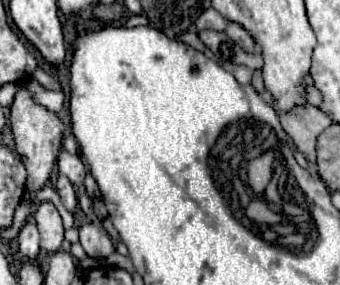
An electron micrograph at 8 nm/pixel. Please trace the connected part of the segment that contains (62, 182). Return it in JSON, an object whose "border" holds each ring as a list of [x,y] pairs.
{"border":[[[58,174],[58,178],[56,178],[54,186],[56,186],[58,194],[60,194],[60,200],[62,200],[62,204],[64,204],[64,206],[66,206],[70,212],[74,212],[74,210],[76,210],[76,192],[74,192],[74,186],[72,186],[72,182],[70,182],[66,176]]]}

